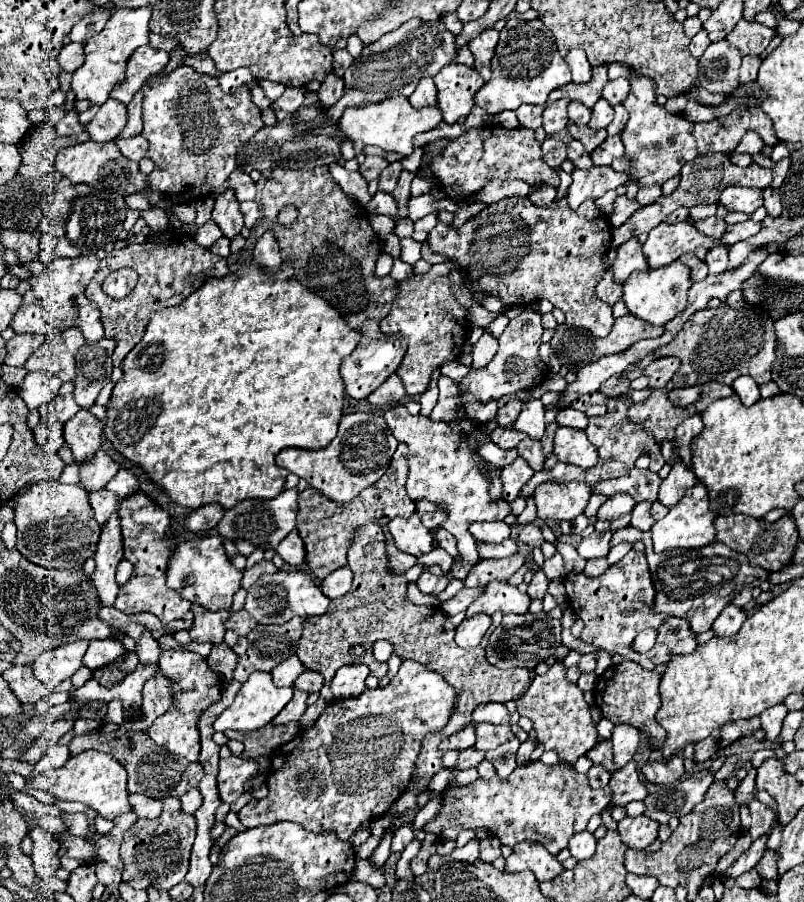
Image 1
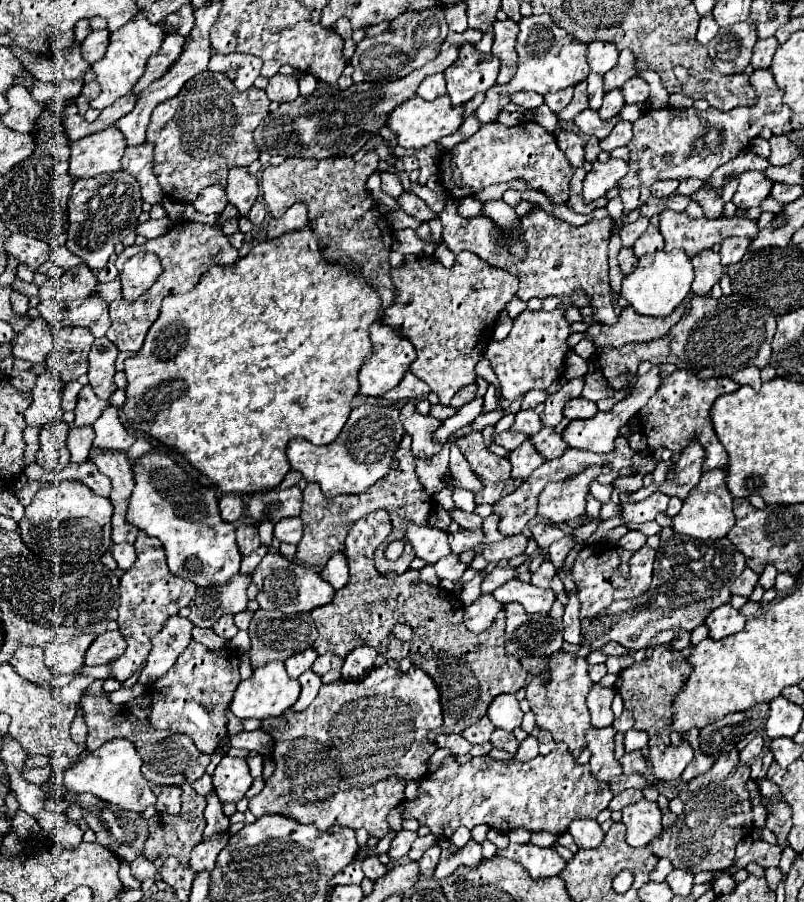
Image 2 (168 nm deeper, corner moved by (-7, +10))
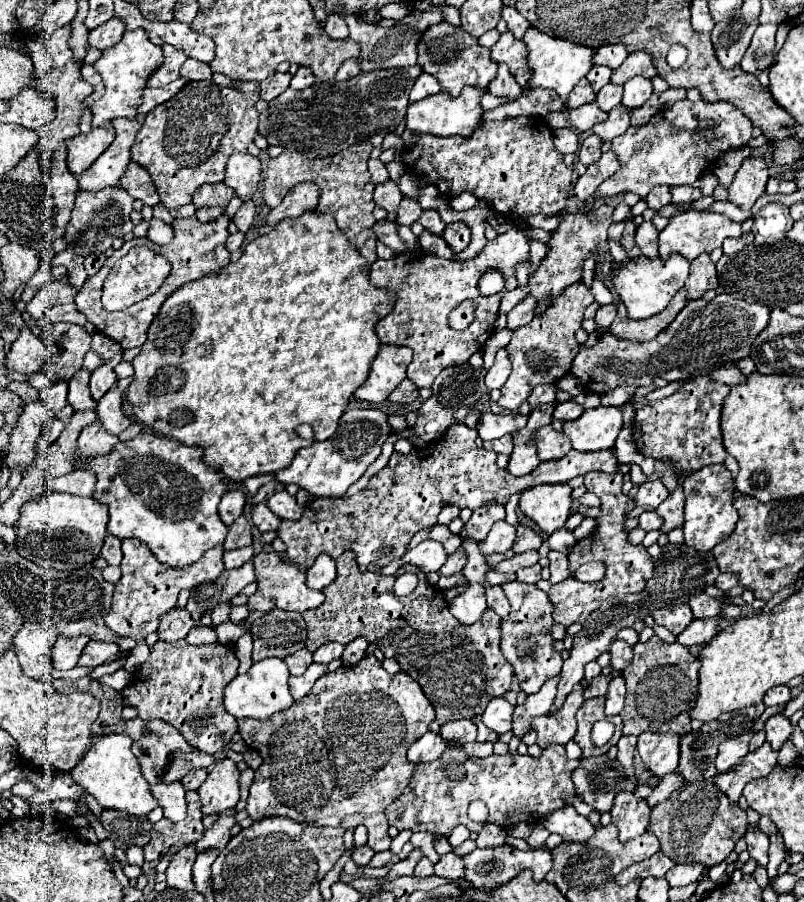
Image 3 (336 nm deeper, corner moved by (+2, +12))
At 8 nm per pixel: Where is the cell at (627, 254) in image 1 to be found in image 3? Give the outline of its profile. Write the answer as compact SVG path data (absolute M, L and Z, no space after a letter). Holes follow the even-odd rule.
M645 221L639 225L639 229L635 233L635 241L637 241L637 245L645 257L651 257L651 259L659 257L657 237L659 237L659 231L653 227L651 221Z

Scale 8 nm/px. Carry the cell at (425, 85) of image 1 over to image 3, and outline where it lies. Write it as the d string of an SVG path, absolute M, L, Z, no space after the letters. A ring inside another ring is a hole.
M421 73L421 75L417 77L417 81L415 81L415 87L411 89L411 101L413 101L413 103L415 103L415 101L421 101L421 99L425 99L425 97L429 97L429 95L439 93L439 91L441 91L441 87L439 87L437 79L435 79L433 75Z

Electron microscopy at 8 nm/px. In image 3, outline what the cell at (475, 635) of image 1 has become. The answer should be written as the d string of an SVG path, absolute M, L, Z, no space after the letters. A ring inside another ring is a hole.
M469 585L459 597L449 603L451 615L463 625L473 625L479 621L485 609L485 589L481 589L481 585Z

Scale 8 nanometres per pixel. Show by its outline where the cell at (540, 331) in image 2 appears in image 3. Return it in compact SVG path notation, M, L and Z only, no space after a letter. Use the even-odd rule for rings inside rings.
M581 281L569 285L561 291L551 303L551 307L537 315L529 325L523 325L513 331L511 343L507 345L513 371L507 379L507 383L501 387L501 397L498 405L507 411L517 411L521 403L527 401L533 387L541 383L557 383L561 377L565 377L571 369L571 363L575 355L579 353L579 343L575 339L575 333L581 329L585 309L593 303L593 293L589 287L585 287Z

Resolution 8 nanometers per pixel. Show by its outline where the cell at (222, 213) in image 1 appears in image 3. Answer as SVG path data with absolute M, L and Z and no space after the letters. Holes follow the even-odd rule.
M233 153L227 161L225 185L233 187L237 197L251 199L257 193L261 181L261 159L251 153Z

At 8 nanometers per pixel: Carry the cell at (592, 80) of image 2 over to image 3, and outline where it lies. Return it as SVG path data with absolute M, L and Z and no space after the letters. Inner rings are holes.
M597 65L589 71L587 79L591 81L591 87L595 93L599 93L599 89L611 81L611 73L613 73L611 67L597 67Z

